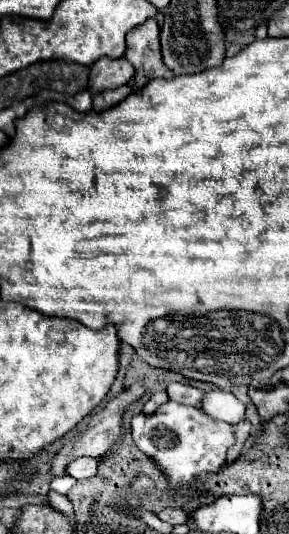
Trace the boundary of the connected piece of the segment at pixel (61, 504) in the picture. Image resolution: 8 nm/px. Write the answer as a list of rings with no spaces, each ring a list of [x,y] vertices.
[[[50,491],[50,493],[48,493],[48,503],[50,503],[54,509],[62,511],[64,515],[68,515],[68,517],[74,517],[72,503],[70,503],[70,499],[68,499],[66,495],[62,495],[62,493],[56,493],[56,491]]]

